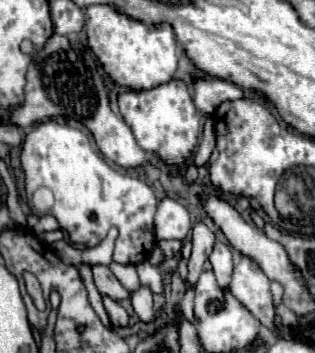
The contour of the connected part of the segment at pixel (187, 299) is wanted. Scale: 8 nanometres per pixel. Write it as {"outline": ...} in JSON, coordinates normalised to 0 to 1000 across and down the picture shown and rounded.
{"outline":[[[594,807],[597,819],[590,819],[590,830],[584,830],[584,841],[578,841],[578,853],[571,853],[571,875],[584,881],[584,892],[603,904],[603,909],[616,909],[616,887],[610,887],[610,875],[616,875],[616,847],[619,847],[619,822],[610,807]]]}

